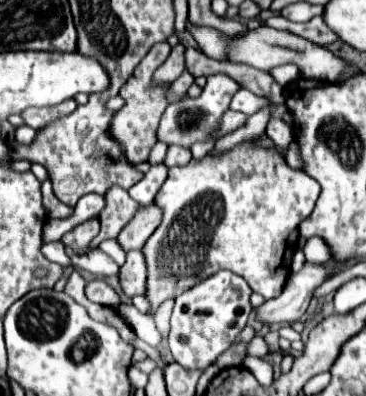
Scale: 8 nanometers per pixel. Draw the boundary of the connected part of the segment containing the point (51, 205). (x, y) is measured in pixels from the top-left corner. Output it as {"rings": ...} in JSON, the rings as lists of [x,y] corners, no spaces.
{"rings":[[[46,179],[46,181],[42,183],[42,197],[44,197],[44,209],[46,209],[48,217],[66,219],[66,217],[72,215],[74,209],[56,199],[56,195],[54,195],[54,191],[52,191],[52,181],[50,181],[50,179]]]}

